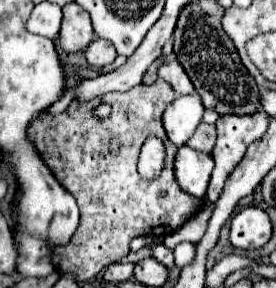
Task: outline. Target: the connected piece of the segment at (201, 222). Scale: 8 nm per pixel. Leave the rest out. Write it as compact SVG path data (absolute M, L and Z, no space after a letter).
M205 202L205 206L201 208L201 212L197 212L193 216L193 220L187 220L177 232L165 236L165 242L163 244L169 246L169 248L175 248L183 240L197 244L197 240L201 240L201 236L205 234L205 228L207 228L207 222L209 222L211 212L213 212L213 204Z

